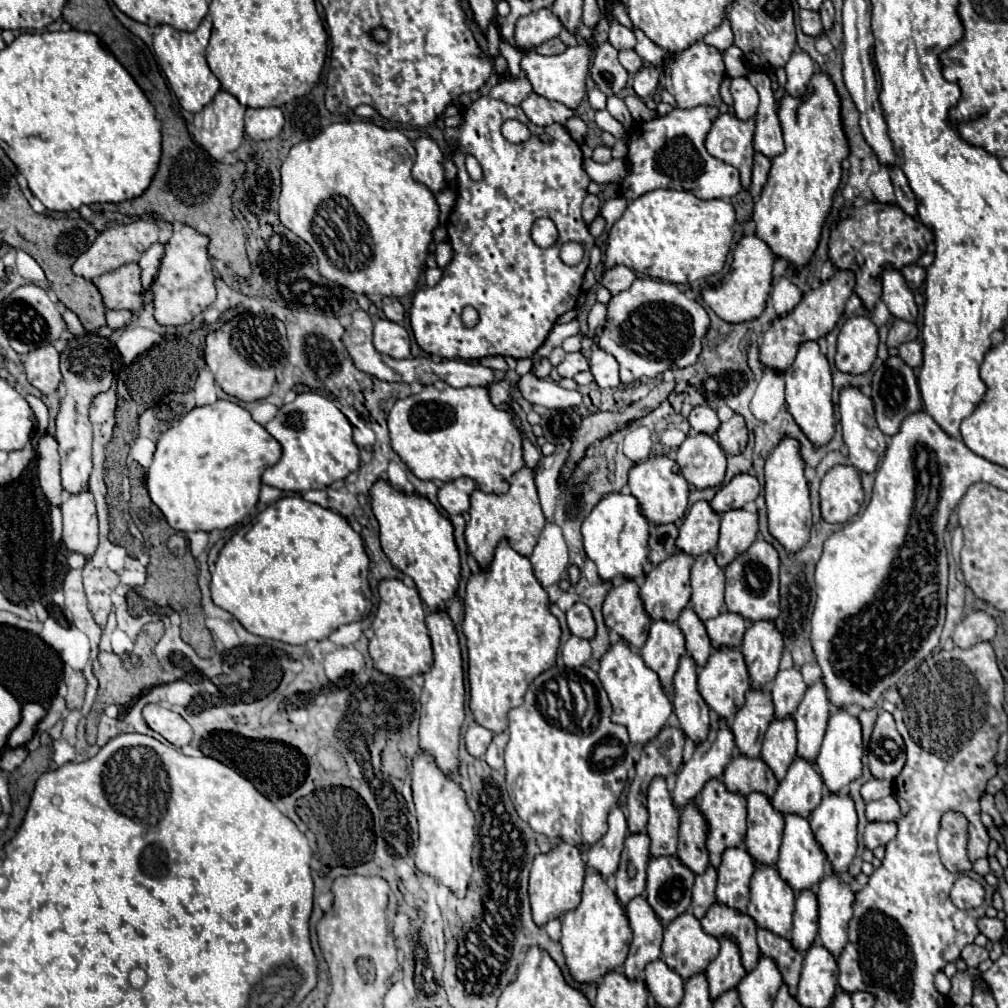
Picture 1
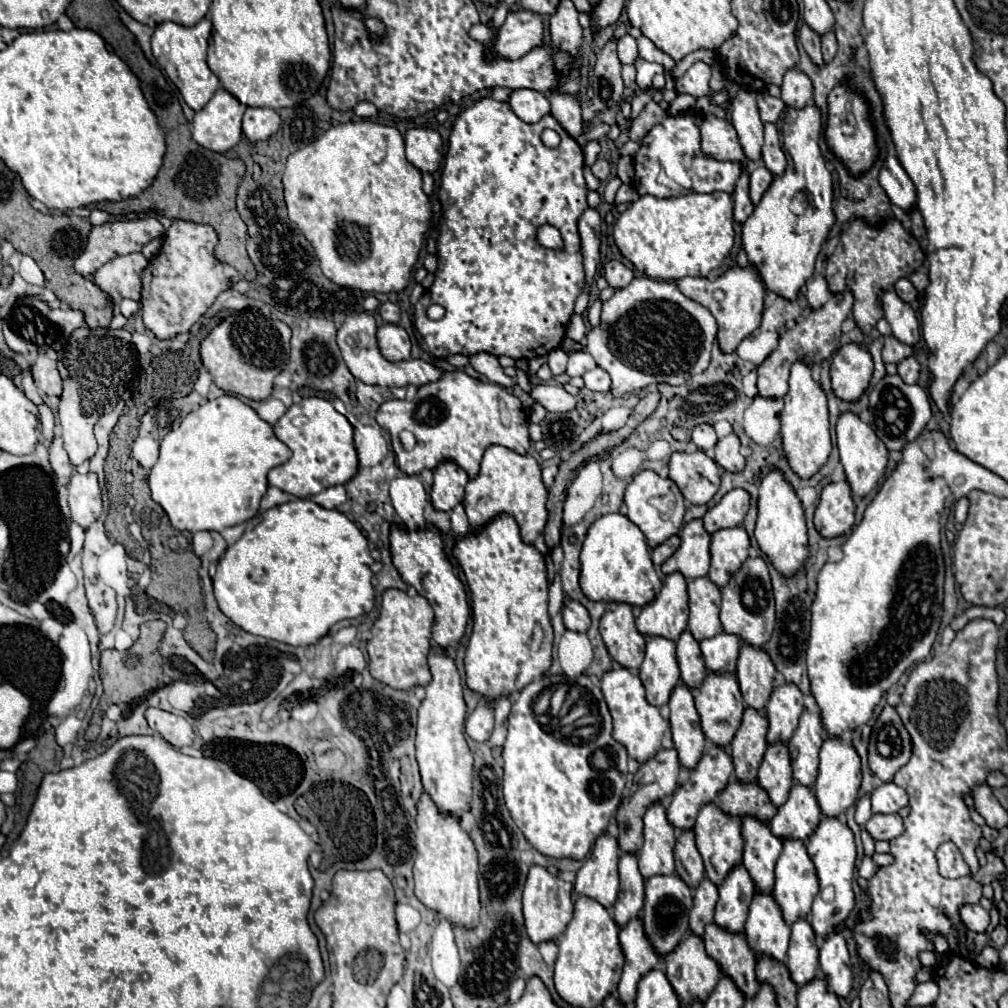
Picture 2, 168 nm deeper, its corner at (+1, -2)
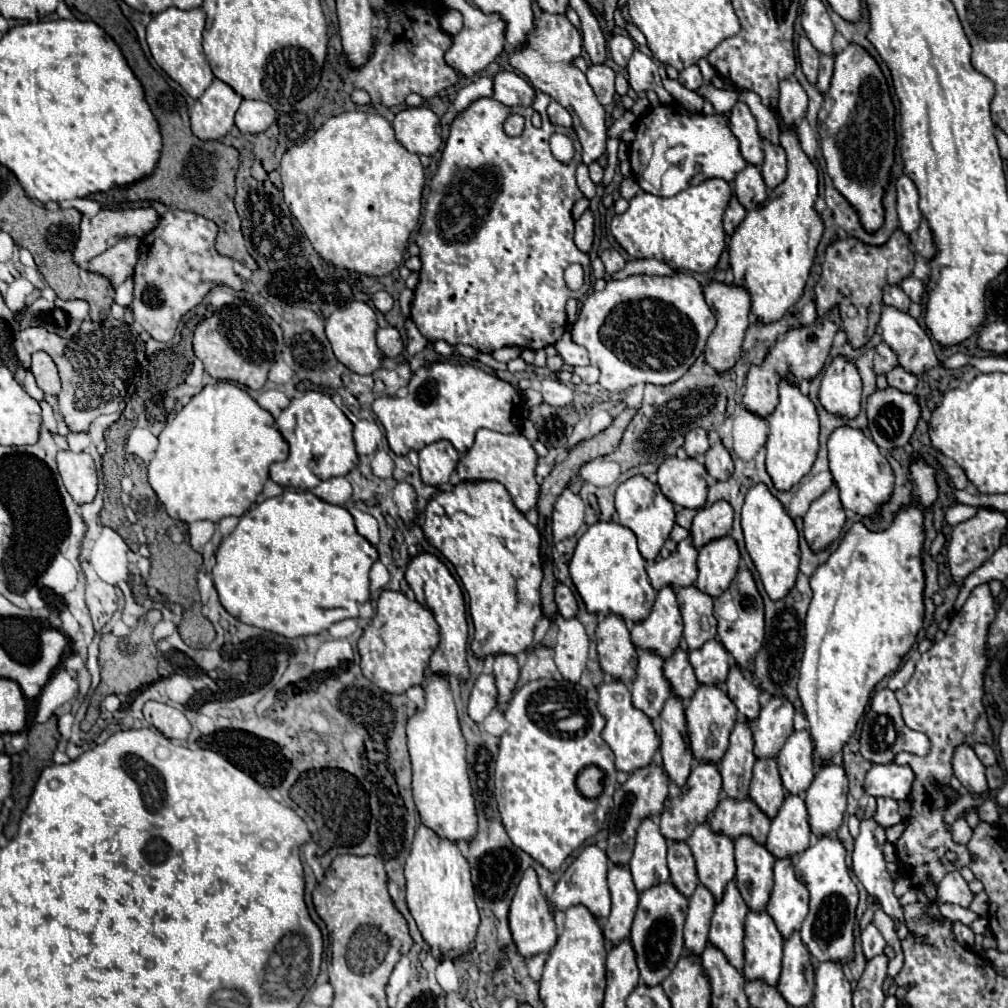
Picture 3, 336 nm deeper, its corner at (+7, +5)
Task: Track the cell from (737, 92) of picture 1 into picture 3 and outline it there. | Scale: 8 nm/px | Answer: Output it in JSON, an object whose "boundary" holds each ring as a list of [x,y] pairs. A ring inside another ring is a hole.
{"boundary":[[[737,102],[729,114],[731,130],[741,144],[741,156],[753,166],[763,164],[763,140],[757,132],[757,122],[747,104]]]}

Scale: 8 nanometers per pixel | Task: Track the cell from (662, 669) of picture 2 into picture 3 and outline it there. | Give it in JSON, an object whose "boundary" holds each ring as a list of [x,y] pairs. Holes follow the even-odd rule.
{"boundary":[[[639,650],[637,654],[639,666],[637,676],[631,684],[631,702],[637,710],[645,712],[651,720],[655,720],[661,714],[665,700],[671,696],[671,686],[669,682],[665,682],[661,656],[649,650]]]}

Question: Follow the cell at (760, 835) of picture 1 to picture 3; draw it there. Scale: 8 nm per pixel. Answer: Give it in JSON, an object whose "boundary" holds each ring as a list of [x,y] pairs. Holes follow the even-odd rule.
{"boundary":[[[749,836],[735,840],[737,890],[753,912],[763,912],[773,888],[773,854]]]}

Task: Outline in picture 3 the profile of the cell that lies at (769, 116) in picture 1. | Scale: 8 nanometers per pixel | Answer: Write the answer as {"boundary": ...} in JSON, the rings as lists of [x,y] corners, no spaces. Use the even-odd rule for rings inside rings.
{"boundary":[[[763,142],[763,152],[765,152],[765,162],[761,166],[761,176],[765,180],[765,186],[769,190],[777,188],[785,176],[787,176],[787,166],[785,166],[785,150],[781,146],[773,146],[771,142]]]}

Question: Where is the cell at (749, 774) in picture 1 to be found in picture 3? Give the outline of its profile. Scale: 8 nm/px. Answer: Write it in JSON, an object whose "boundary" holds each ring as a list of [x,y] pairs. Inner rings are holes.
{"boundary":[[[723,798],[709,818],[709,828],[713,832],[725,834],[731,840],[751,836],[757,844],[765,844],[769,824],[769,818],[749,798],[741,802]]]}

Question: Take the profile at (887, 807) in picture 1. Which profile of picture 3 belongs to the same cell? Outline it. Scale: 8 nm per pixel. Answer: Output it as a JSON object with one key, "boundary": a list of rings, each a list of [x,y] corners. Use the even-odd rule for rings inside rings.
{"boundary":[[[895,762],[873,764],[865,778],[865,792],[875,798],[885,796],[895,800],[907,800],[913,780],[915,774],[911,766],[899,766]]]}

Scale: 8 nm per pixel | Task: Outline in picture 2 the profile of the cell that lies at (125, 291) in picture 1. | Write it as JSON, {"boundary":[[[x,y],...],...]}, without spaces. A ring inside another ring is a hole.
{"boundary":[[[129,253],[123,257],[115,257],[95,271],[93,281],[115,301],[121,299],[141,299],[141,273],[149,261],[141,253]]]}

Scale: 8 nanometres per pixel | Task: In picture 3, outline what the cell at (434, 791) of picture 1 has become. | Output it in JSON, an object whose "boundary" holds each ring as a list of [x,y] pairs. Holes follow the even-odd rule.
{"boundary":[[[423,824],[415,832],[411,854],[405,864],[407,906],[417,922],[417,928],[437,960],[465,958],[473,952],[475,934],[479,926],[479,912],[475,906],[473,882],[469,864],[459,852],[457,844],[437,838],[433,830]]]}

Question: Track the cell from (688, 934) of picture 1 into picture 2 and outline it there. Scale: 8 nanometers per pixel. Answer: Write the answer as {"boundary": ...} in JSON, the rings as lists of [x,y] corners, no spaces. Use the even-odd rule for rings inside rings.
{"boundary":[[[691,931],[671,953],[663,957],[663,961],[665,975],[683,1003],[693,997],[705,1001],[721,975],[719,963],[713,957],[707,957],[703,939]]]}

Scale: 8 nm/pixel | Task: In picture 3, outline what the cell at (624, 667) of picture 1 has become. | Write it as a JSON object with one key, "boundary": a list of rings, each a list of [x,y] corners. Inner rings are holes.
{"boundary":[[[613,680],[611,684],[603,682],[599,686],[597,706],[599,706],[601,716],[605,718],[605,728],[603,728],[601,736],[611,746],[611,750],[615,754],[615,768],[631,774],[631,772],[647,766],[659,748],[659,738],[655,734],[649,718],[645,718],[645,714],[641,714],[641,710],[633,708],[631,694],[629,694],[627,686],[623,682],[617,682],[617,680]]]}

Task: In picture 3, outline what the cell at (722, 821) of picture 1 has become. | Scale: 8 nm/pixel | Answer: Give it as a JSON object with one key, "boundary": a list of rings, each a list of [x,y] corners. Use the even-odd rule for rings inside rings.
{"boundary":[[[701,824],[693,830],[687,846],[693,852],[697,864],[699,882],[715,896],[719,902],[727,884],[735,878],[733,860],[733,840],[723,834],[711,832],[709,824]]]}

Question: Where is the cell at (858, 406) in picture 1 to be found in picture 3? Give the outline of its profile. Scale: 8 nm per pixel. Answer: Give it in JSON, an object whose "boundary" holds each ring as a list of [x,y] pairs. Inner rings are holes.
{"boundary":[[[849,426],[837,428],[829,442],[829,470],[833,474],[835,486],[841,494],[841,504],[845,510],[853,510],[859,516],[877,516],[879,508],[891,500],[893,494],[893,472],[887,458],[879,452],[877,444],[859,430]]]}

